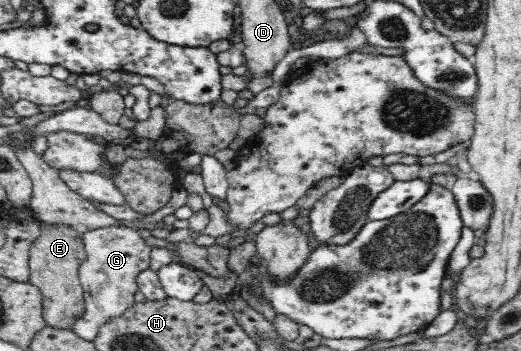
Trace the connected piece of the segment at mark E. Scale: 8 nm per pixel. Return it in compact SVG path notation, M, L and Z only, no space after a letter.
M45 222L40 227L38 238L30 245L29 257L29 282L42 294L45 322L49 326L70 329L71 321L84 309L84 292L78 275L78 267L86 258L82 233L65 224Z

